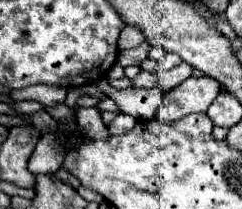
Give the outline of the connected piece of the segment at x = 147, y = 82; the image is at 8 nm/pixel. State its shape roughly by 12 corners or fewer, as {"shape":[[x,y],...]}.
{"shape":[[141,71],[131,79],[131,87],[153,87],[157,75]]}

